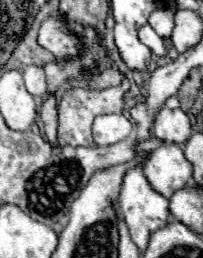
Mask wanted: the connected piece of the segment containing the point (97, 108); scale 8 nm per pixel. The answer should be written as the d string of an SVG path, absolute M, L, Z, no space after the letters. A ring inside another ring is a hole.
M124 79L122 85L110 87L106 91L90 91L90 89L70 89L62 101L58 103L58 145L94 145L92 141L92 121L96 115L104 113L122 113L124 111L124 93L130 83Z

